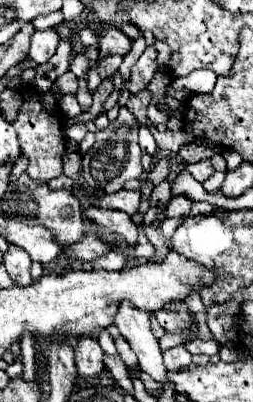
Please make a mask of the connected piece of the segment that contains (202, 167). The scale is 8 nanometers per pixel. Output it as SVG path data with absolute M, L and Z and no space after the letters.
M202 159L202 161L194 163L194 165L186 165L186 169L188 169L188 171L194 175L194 179L198 179L200 183L204 183L204 181L214 173L210 159Z

